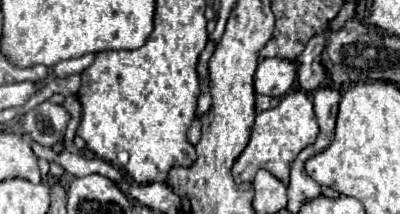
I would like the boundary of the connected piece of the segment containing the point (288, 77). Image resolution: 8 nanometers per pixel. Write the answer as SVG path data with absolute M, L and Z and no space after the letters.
M264 58L258 62L254 74L254 90L256 94L280 98L290 90L294 76L296 76L296 64L292 60Z

